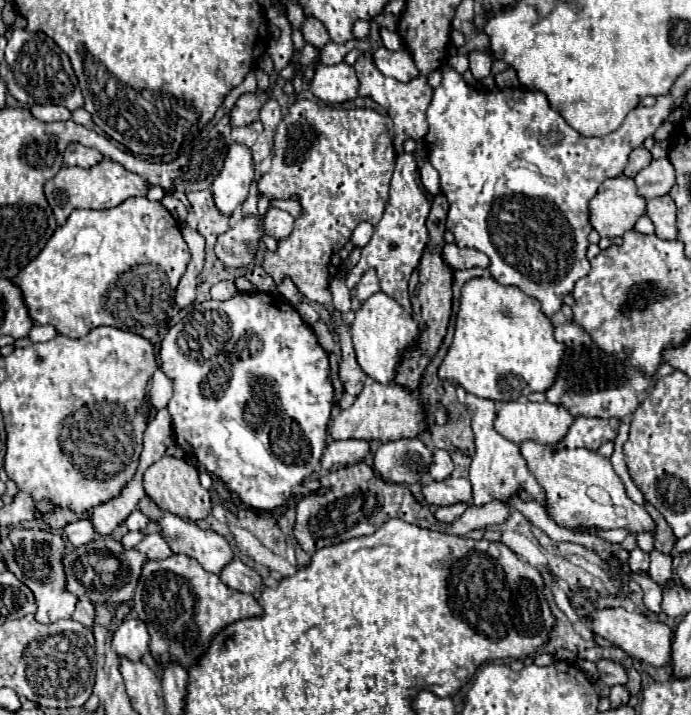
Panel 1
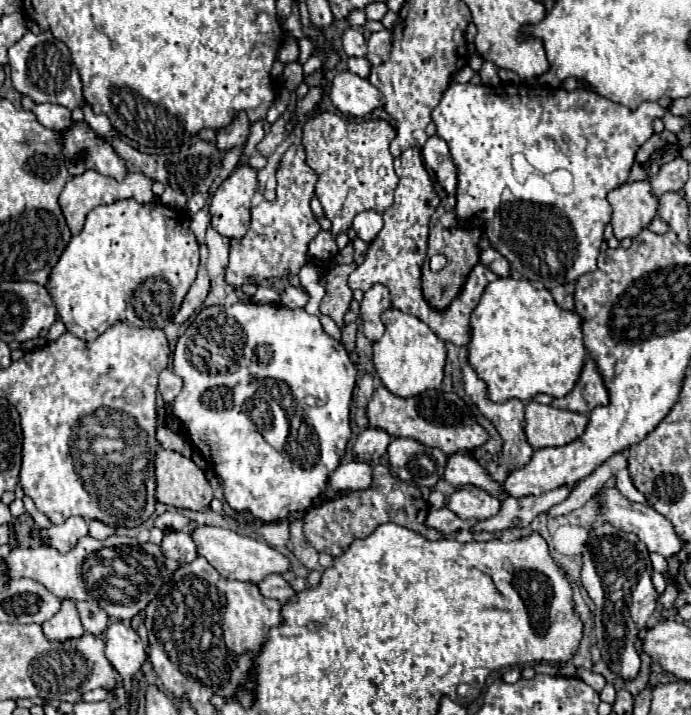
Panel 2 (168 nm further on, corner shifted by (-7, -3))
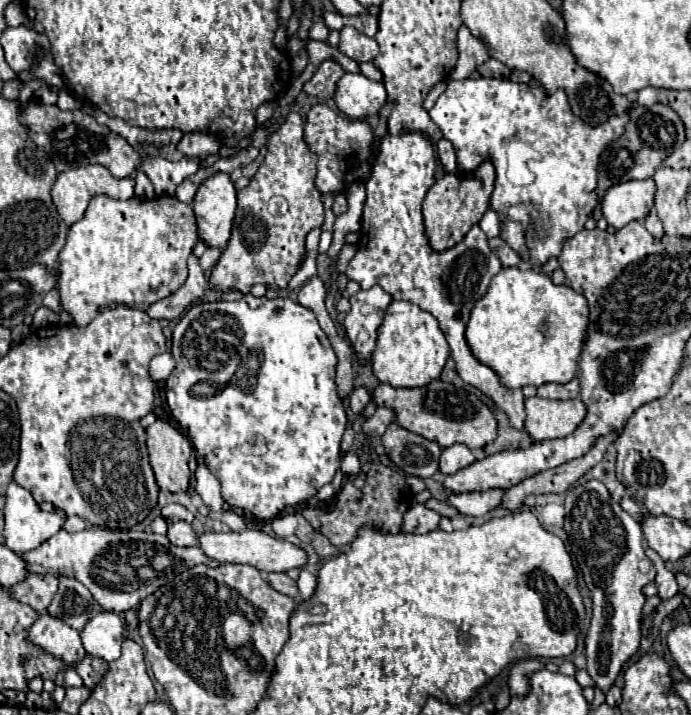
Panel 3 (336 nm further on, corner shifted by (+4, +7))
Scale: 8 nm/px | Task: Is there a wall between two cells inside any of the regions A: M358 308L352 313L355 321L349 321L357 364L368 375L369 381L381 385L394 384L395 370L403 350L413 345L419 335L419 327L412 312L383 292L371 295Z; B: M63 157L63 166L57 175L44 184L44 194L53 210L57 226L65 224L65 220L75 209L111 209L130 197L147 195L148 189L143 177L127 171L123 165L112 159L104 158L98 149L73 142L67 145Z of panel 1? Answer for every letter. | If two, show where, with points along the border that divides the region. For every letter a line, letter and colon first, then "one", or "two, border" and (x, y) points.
A: one
B: two, border (103, 157), (99, 162), (88, 168), (76, 165), (63, 165)

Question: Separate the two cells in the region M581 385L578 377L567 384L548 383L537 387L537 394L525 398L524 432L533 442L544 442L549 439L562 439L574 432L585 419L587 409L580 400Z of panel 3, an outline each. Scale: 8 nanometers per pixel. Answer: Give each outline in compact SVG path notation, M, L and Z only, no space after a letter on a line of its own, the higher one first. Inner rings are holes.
M578 377L567 384L548 383L537 387L537 396L549 400L571 400L580 397L581 385Z
M533 396L525 398L524 410L524 432L533 442L544 442L549 439L562 439L574 432L579 424L585 419L587 409L580 397L571 400L549 400Z

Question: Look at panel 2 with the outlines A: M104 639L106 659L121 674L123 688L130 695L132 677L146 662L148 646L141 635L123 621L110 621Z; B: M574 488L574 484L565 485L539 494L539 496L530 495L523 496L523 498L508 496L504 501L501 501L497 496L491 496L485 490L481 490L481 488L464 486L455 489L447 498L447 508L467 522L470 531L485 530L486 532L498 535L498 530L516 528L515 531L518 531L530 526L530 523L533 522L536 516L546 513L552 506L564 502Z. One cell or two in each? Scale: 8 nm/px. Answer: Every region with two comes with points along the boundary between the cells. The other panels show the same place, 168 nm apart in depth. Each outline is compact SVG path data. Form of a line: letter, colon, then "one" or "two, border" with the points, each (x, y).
A: one
B: two, border (503, 501), (497, 512), (490, 517), (473, 520), (468, 524)

